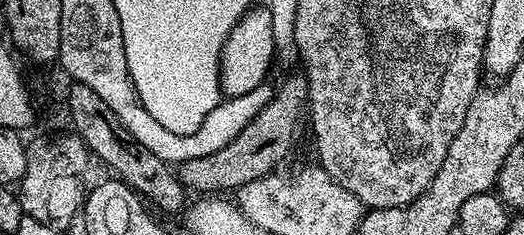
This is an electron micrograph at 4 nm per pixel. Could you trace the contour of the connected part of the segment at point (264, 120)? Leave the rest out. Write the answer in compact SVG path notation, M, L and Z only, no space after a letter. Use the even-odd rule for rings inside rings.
M305 75L288 77L282 85L277 85L276 94L259 107L256 118L252 118L252 122L248 122L248 126L244 126L244 130L240 130L228 146L204 158L181 161L176 175L182 181L182 187L191 193L198 192L194 194L230 194L248 182L271 175L282 156L288 155L294 143L301 138L302 128L304 132L307 127L308 84Z

